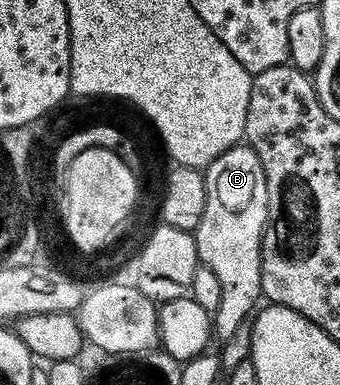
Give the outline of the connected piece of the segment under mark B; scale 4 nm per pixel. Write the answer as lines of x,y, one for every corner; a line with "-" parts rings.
238,145
227,149
209,166
204,168
205,204
203,217
195,232
197,240
197,258
200,266
211,269
219,281
223,301
219,301
219,309
212,312
211,331
218,340
224,341
239,329
254,314
257,302
262,302
261,293
261,238
265,235
265,222
269,220
267,205
267,177
263,173
263,165
259,157
248,145

